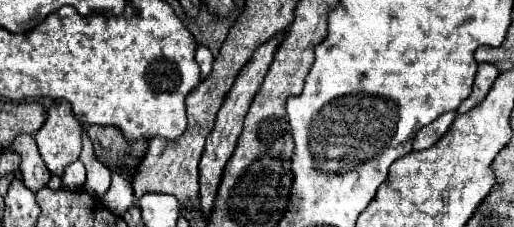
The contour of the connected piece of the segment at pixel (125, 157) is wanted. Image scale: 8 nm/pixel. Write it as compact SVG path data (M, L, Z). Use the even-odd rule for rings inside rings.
M90 125L86 133L92 141L94 155L100 163L104 163L110 169L124 169L128 171L130 179L134 177L138 165L142 163L148 151L148 139L128 143L122 131L118 131L116 127L102 125Z

